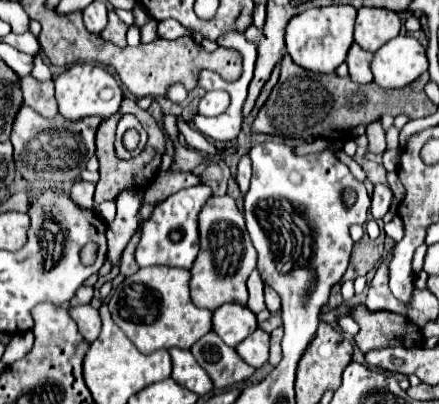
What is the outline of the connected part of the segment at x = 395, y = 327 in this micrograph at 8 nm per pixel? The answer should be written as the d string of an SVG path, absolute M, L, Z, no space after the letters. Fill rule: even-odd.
M361 304L353 310L351 316L361 326L359 334L355 336L355 344L363 354L387 346L415 348L423 345L421 330L401 314L369 312Z

